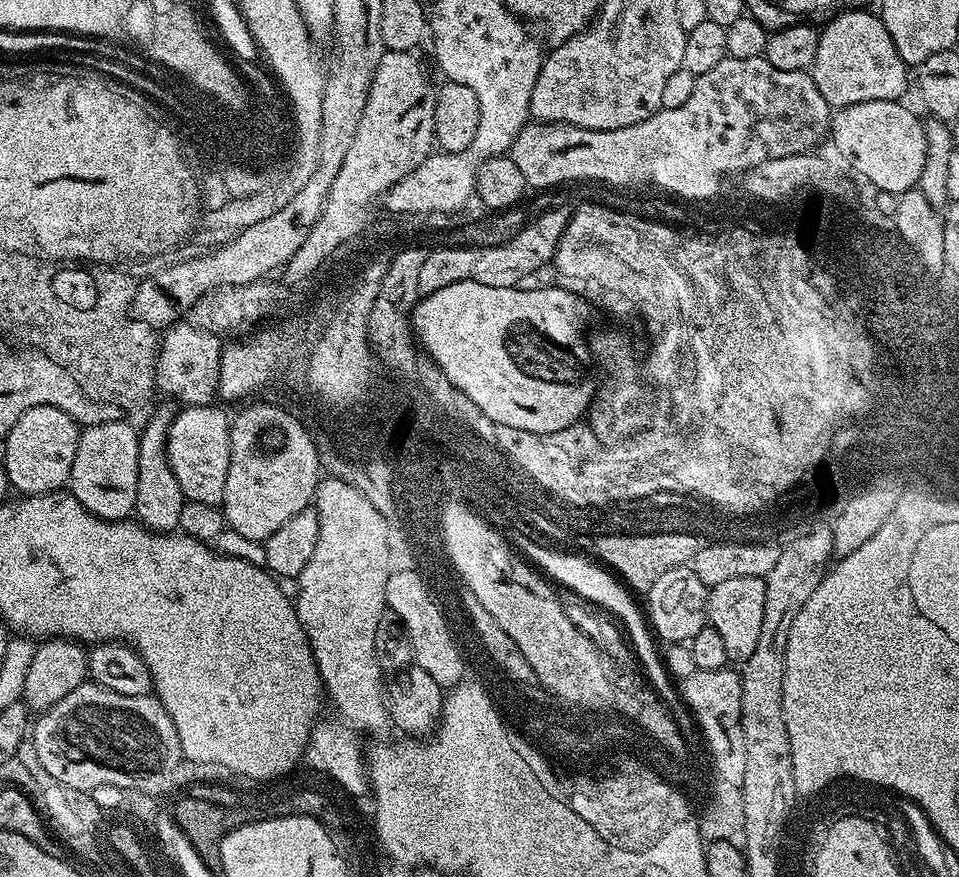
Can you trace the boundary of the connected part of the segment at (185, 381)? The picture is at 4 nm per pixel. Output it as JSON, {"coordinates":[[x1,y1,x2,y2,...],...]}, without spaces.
{"coordinates":[[177,322,163,333,168,342,164,346,164,364,168,364,168,372,160,372,160,384,168,388,168,398,180,399,184,406,193,404,211,404,217,399,220,387,220,369,216,366,216,341,221,337,206,329,199,329,189,322]]}

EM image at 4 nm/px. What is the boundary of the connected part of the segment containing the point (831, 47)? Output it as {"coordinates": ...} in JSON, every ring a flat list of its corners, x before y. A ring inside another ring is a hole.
{"coordinates":[[840,10,831,17,825,28,820,32,820,42,818,44,818,54,814,58,811,66,812,77,818,86,818,91,821,92,822,98,826,98,826,102,833,110,839,110,846,106,854,106,858,102,878,102,879,100,900,100,903,97,903,92,907,90,908,84,910,88,910,68,909,65,902,62,902,58,898,54,898,46,894,46,894,38,890,38,890,30,886,30,886,26,881,22,879,15,875,11,869,10]]}

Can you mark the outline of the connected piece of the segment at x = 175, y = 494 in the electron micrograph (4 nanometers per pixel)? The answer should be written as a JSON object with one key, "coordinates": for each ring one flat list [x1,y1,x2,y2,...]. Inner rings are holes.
{"coordinates":[[157,407,148,417,148,425,139,429,140,453,138,454,138,494,136,495,136,506,134,516,139,523,154,532,174,532,180,527,178,517,182,514,184,495,182,486,178,486,178,478,174,478,174,470,168,461,168,430,174,417,173,409]]}

